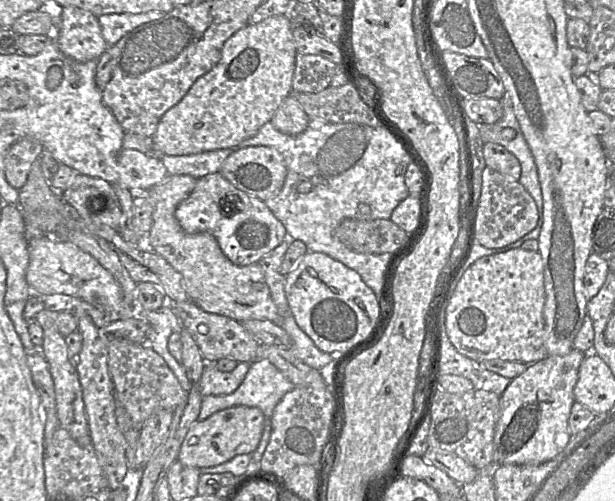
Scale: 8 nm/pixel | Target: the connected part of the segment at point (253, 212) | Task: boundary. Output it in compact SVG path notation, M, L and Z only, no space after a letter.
M220 172L197 179L193 192L177 207L175 217L188 234L212 234L226 257L239 266L259 262L289 238L284 225L264 201L236 188Z

